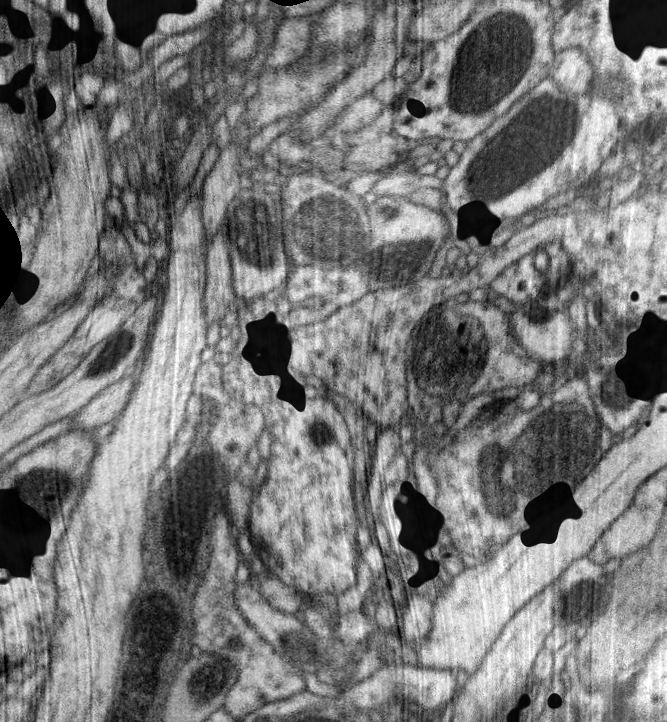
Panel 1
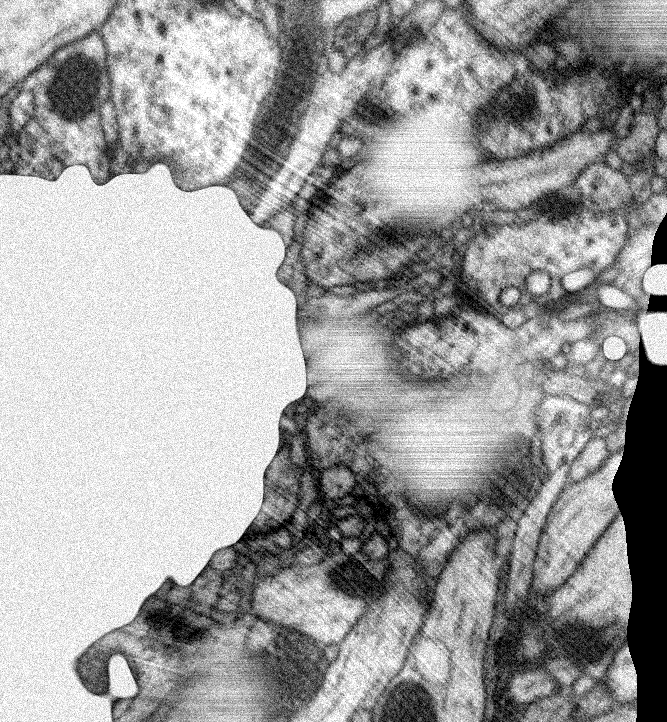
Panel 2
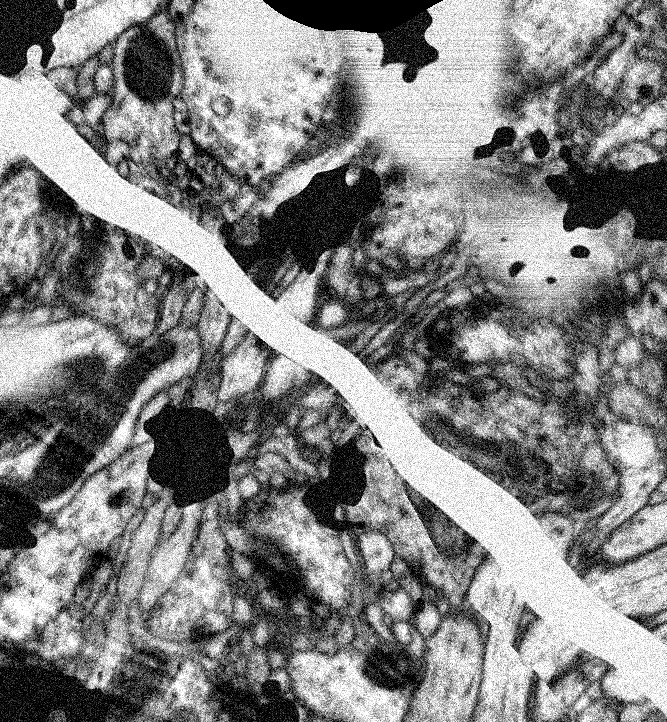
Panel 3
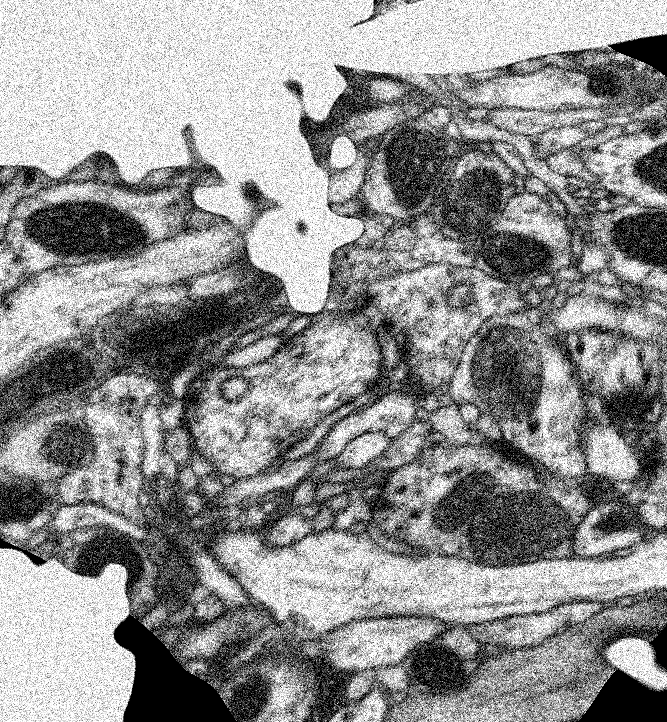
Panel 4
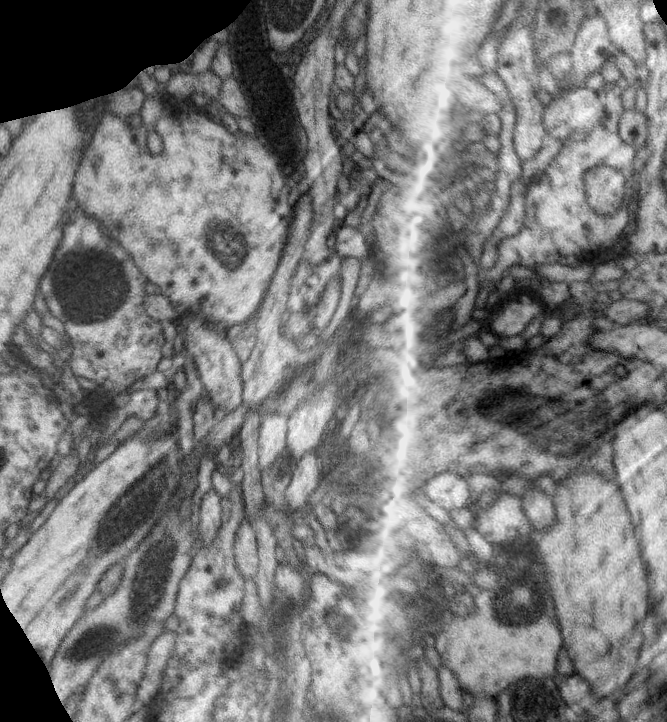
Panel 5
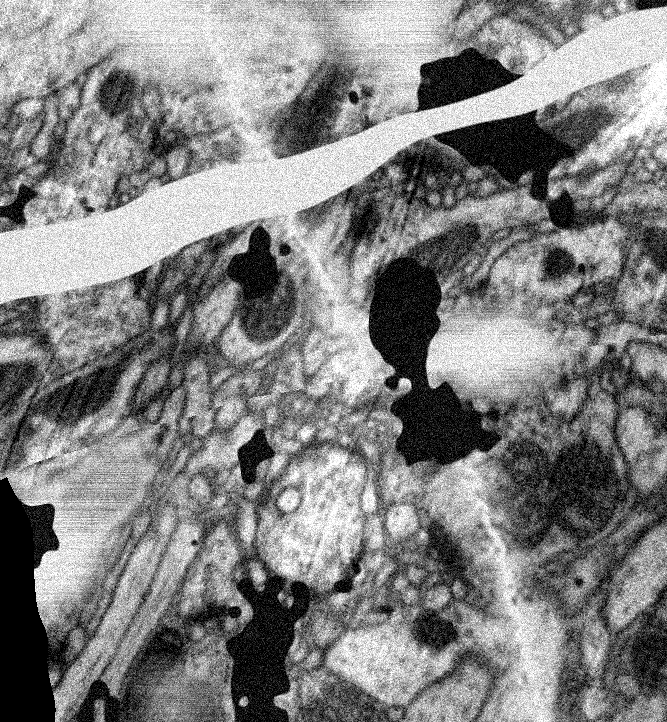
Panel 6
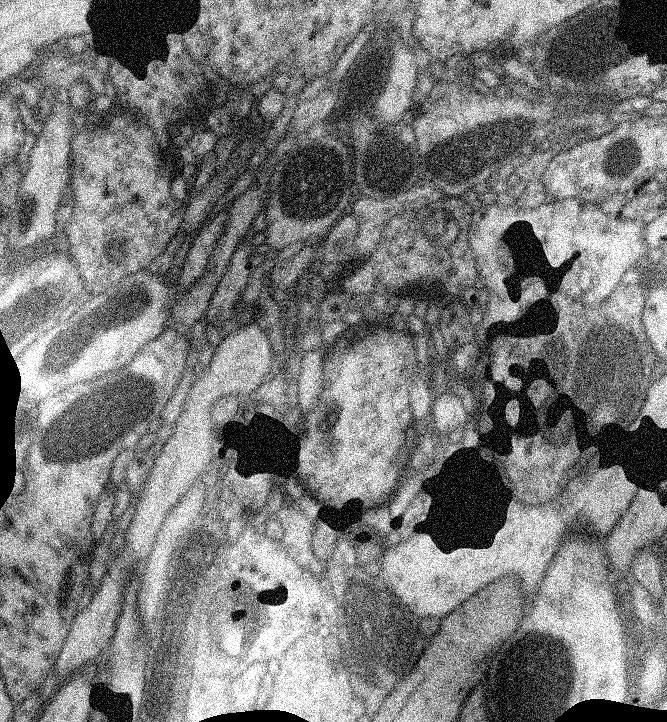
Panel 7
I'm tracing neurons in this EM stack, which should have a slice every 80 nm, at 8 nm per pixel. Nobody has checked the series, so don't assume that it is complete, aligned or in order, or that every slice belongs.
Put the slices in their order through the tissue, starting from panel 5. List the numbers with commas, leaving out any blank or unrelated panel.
5, 3, 2, 6, 7, 4, 1

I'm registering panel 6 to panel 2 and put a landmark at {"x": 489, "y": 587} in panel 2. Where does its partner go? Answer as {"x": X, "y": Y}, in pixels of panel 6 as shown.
{"x": 565, "y": 607}

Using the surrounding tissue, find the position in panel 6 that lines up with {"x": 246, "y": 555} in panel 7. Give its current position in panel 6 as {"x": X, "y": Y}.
{"x": 206, "y": 650}

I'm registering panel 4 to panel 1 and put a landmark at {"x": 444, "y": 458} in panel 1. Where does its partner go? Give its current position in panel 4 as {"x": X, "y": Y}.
{"x": 451, "y": 449}

